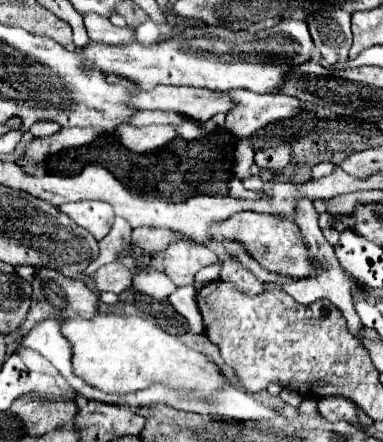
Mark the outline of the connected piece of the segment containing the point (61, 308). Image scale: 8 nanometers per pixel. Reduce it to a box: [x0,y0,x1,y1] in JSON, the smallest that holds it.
[20,267,98,333]

